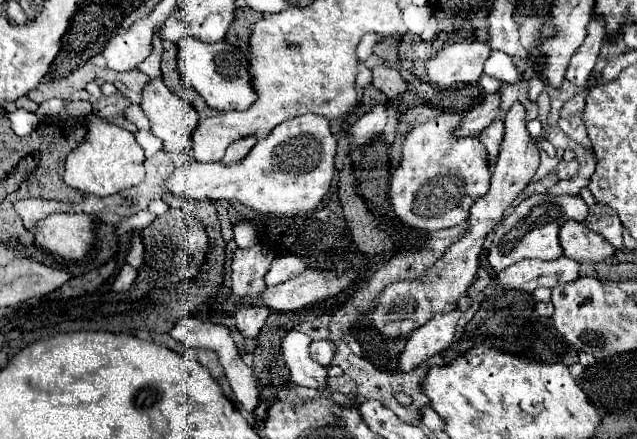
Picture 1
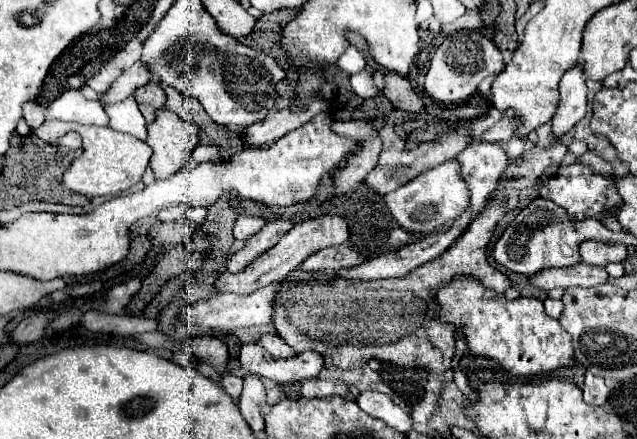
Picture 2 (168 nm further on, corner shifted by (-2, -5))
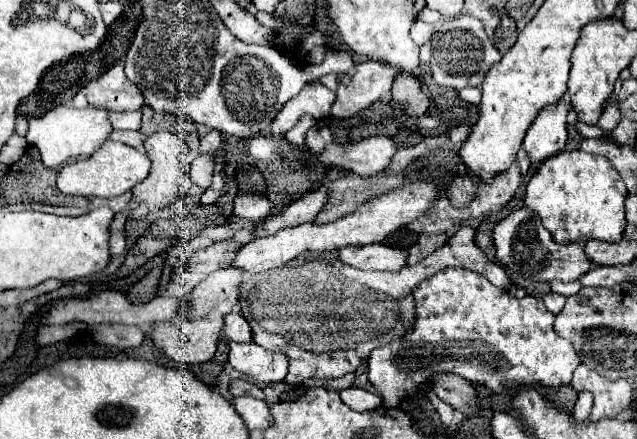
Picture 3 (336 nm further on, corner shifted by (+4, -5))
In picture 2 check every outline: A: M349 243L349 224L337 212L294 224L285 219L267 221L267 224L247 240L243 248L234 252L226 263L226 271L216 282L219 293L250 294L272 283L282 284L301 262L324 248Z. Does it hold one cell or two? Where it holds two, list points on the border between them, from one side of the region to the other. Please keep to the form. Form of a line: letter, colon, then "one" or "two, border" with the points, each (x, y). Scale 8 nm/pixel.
A: two, border (294, 224), (268, 250), (258, 255), (240, 271), (226, 271)

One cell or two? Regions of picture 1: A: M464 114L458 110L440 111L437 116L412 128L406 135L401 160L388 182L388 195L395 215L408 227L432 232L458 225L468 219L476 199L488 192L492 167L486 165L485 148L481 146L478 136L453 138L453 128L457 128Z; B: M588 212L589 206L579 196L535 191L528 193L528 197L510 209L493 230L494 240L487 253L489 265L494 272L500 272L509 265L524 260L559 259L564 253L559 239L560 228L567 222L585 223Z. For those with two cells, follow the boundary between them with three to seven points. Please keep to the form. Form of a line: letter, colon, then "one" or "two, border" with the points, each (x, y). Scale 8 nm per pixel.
A: one
B: one

